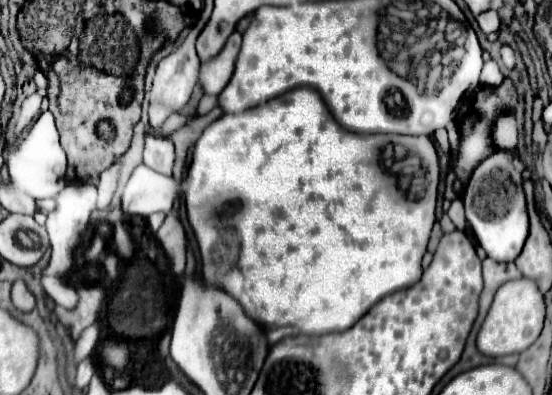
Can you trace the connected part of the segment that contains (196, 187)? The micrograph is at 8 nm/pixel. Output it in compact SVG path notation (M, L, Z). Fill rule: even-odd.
M295 88L245 112L225 114L209 124L197 140L193 150L193 178L189 166L185 180L181 180L181 196L187 204L189 222L197 228L199 220L219 218L219 204L239 204L231 216L231 228L241 242L239 254L235 266L221 276L219 288L233 294L245 312L263 326L269 344L297 334L343 332L381 298L409 288L421 278L421 260L435 224L439 156L429 136L389 134L389 140L405 144L409 152L415 152L423 160L423 168L427 170L425 196L415 202L409 200L409 208L393 204L389 192L377 192L385 190L381 176L377 176L377 156L385 148L381 134L355 134L339 126L313 88ZM389 216L393 216L393 230L421 230L421 236L417 240L385 240L389 236Z

